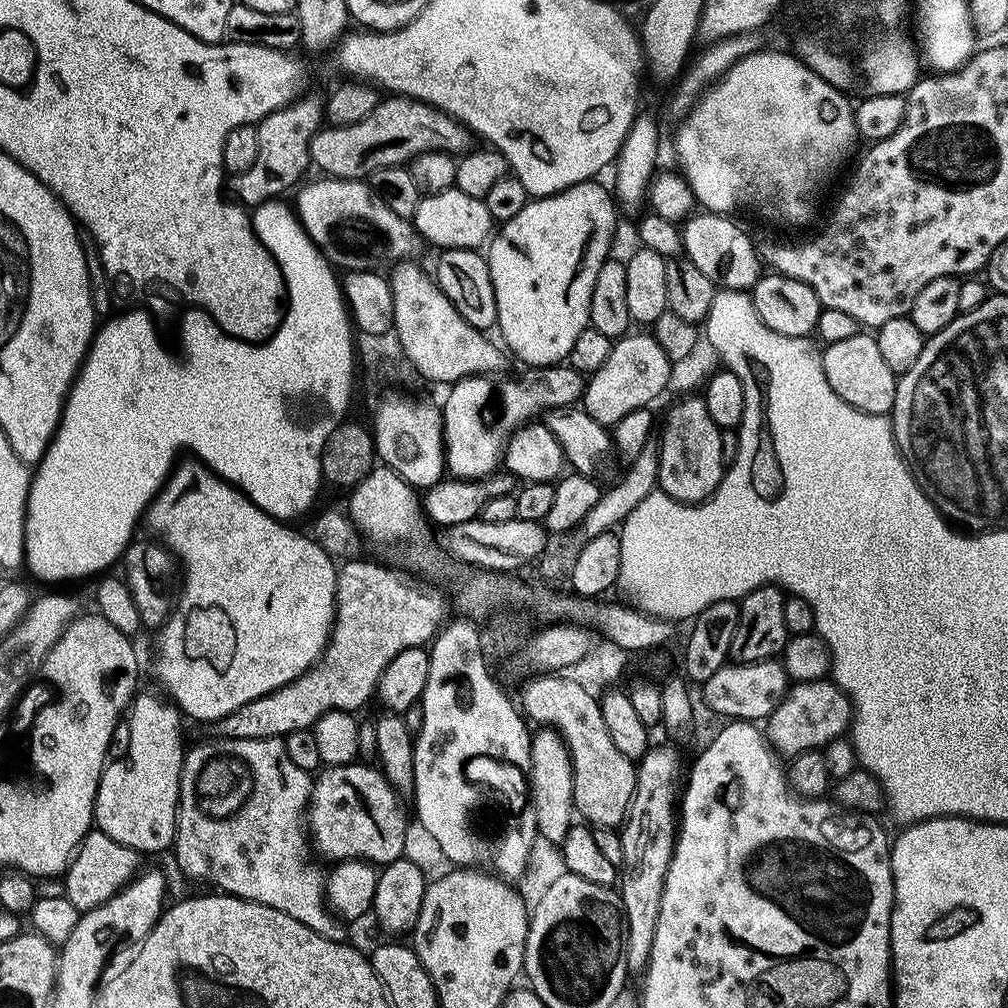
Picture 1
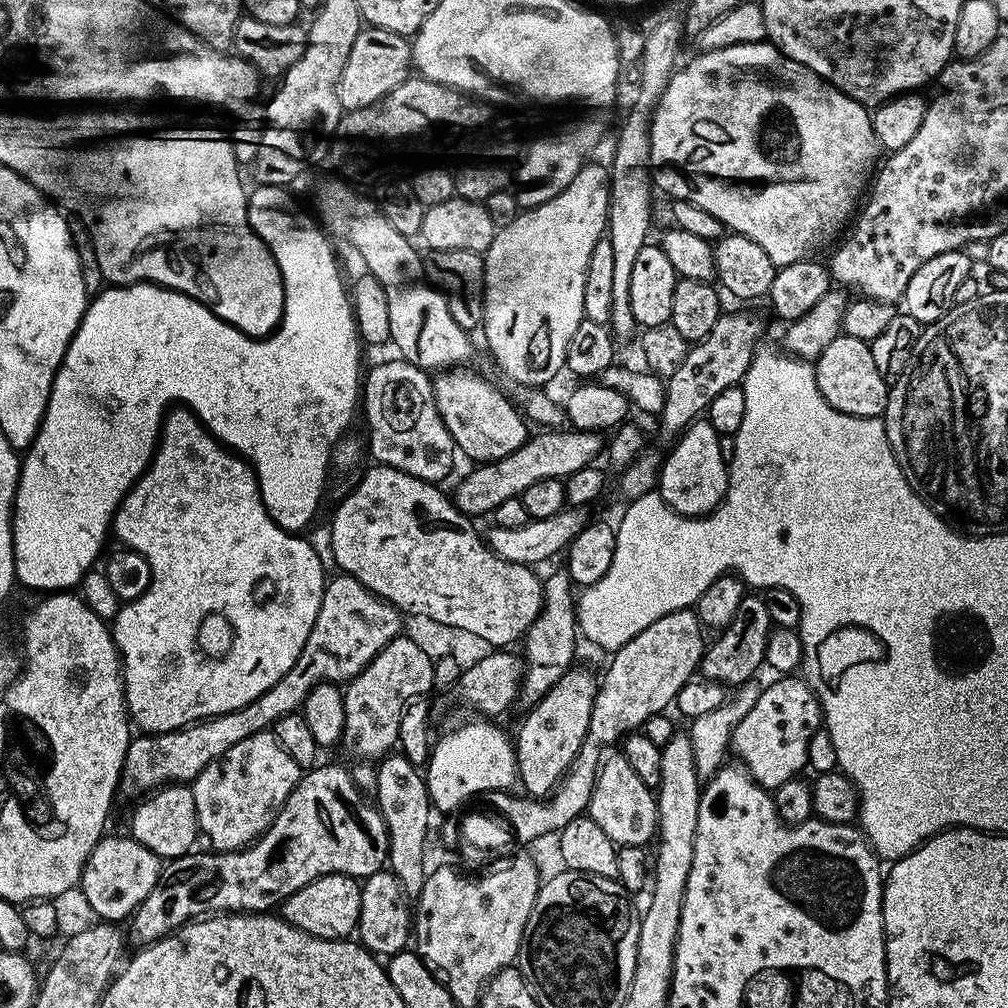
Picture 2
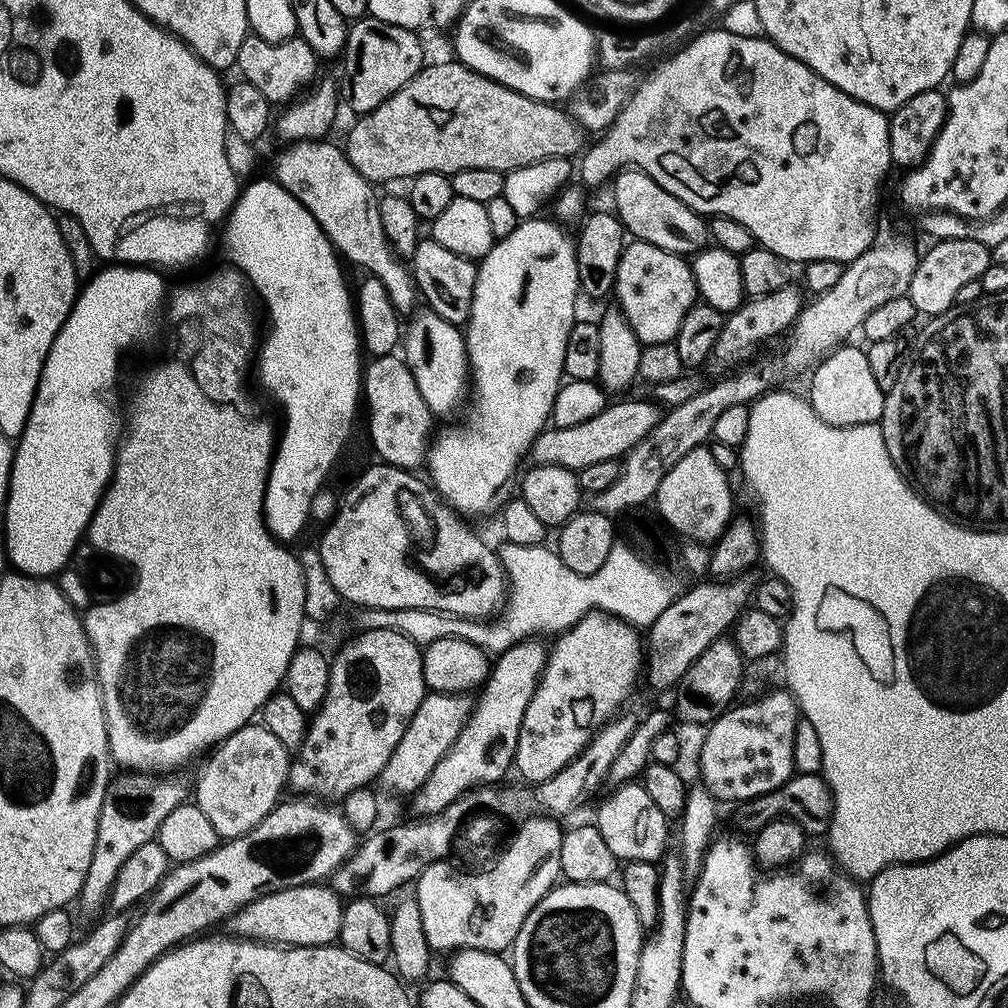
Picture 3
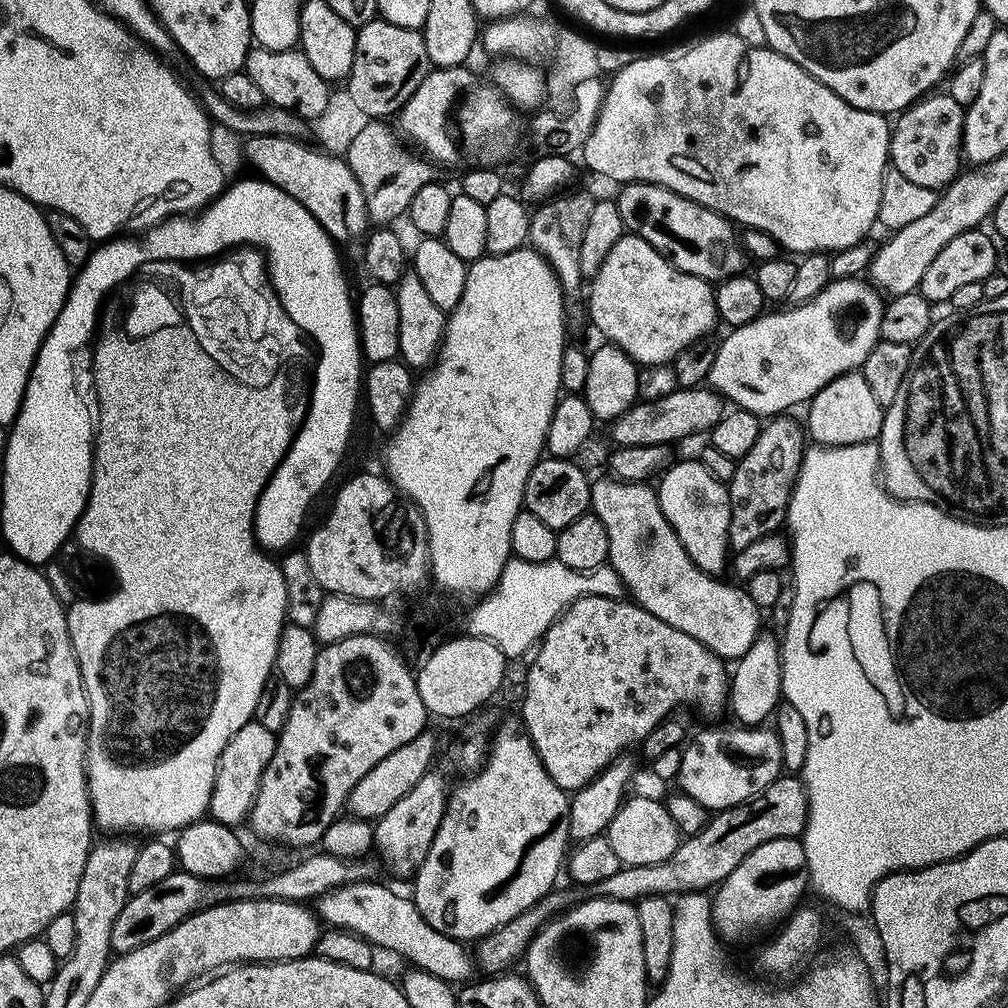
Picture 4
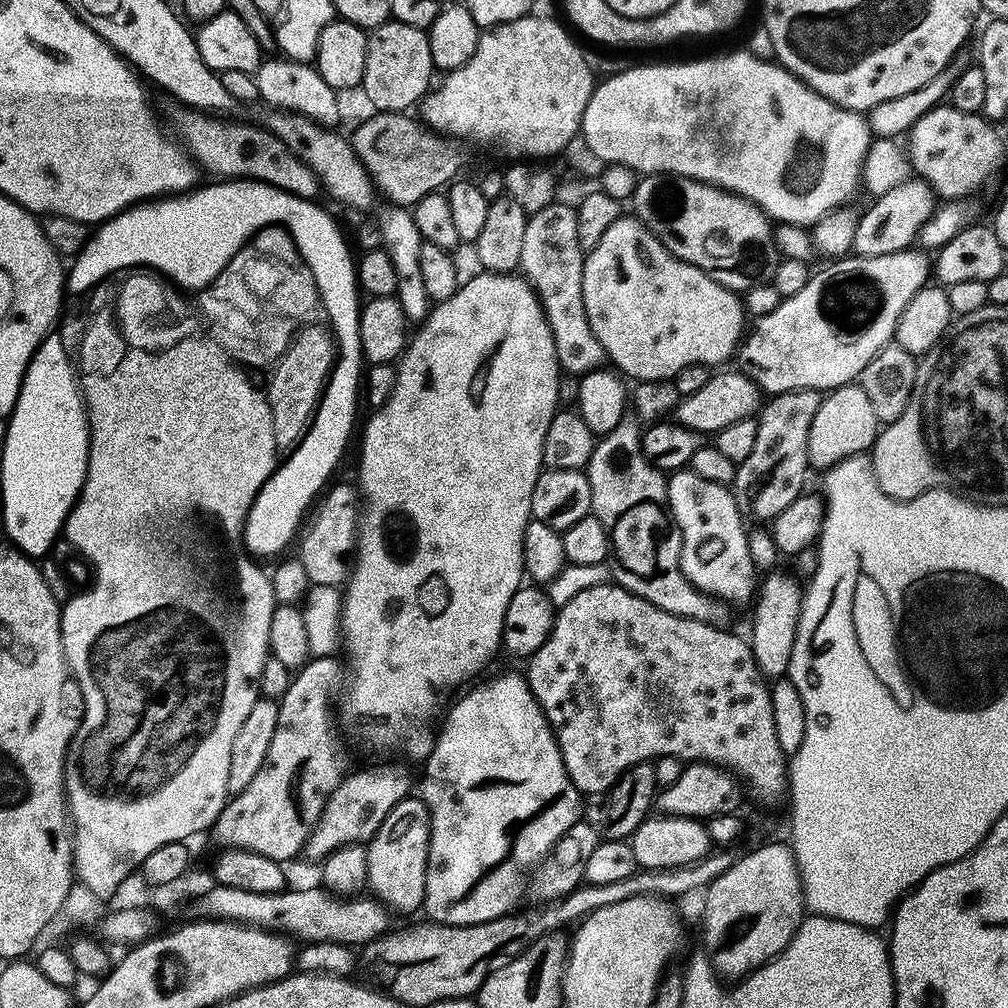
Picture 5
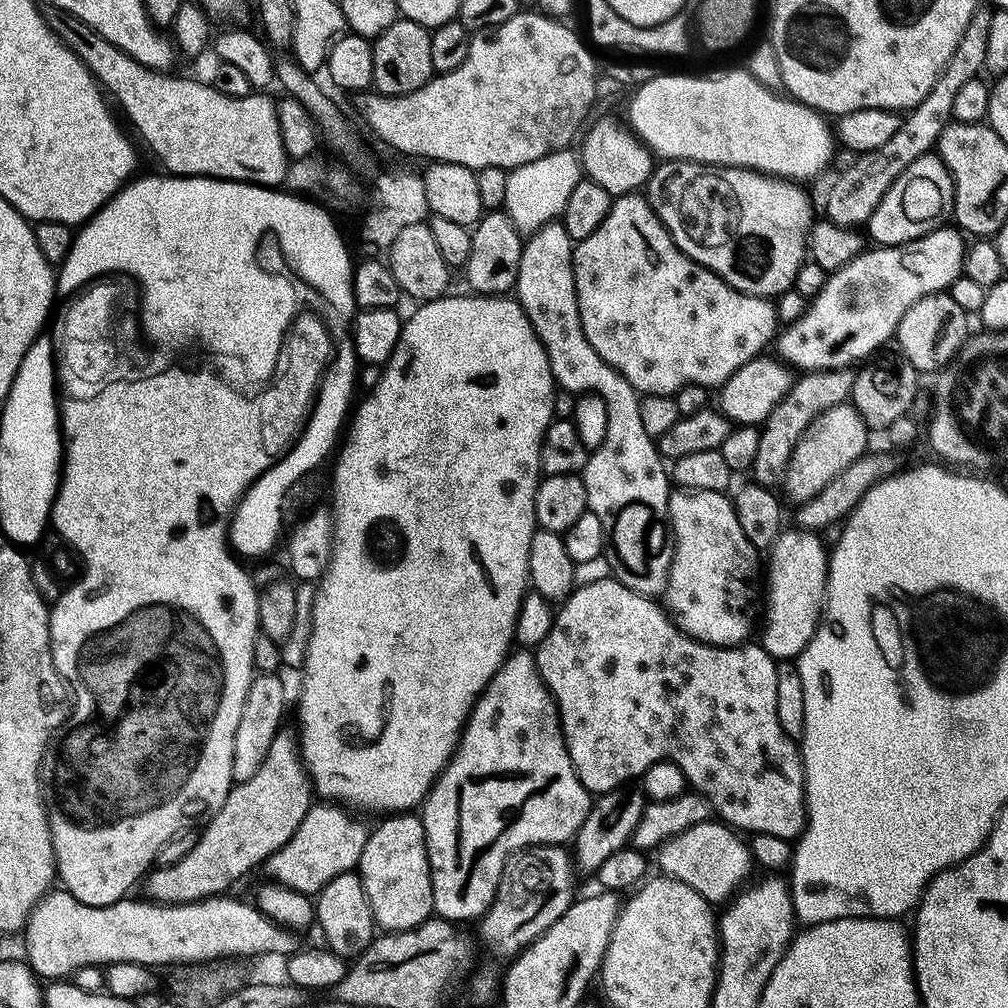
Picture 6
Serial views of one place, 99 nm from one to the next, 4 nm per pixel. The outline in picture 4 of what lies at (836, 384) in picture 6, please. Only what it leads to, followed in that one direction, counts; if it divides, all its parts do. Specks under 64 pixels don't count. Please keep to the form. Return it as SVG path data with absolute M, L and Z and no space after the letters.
M779 414L763 421L758 442L750 446L750 454L736 461L734 478L727 481L730 510L728 543L739 550L758 542L763 536L775 533L781 527L782 513L792 497L792 488L800 473L800 464L806 451L806 432L792 414Z

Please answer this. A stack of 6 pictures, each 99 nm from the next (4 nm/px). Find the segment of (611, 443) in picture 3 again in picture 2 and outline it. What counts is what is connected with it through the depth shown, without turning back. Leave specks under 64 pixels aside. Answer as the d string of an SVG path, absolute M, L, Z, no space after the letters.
M580 429L546 430L544 434L536 433L529 437L519 450L506 458L494 460L488 464L477 465L468 476L458 484L454 494L453 504L460 512L470 518L486 512L491 513L495 508L506 502L510 497L521 497L527 487L542 478L567 479L576 470L587 467L591 460L602 450L601 437L595 432L581 432Z

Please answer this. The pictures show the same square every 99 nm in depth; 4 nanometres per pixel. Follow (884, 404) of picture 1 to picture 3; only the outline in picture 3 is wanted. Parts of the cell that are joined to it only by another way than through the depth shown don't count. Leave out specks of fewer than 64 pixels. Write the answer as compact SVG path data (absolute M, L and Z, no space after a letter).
M840 346L828 352L816 367L812 368L810 377L812 385L806 391L807 399L812 405L814 414L822 418L830 426L849 428L855 424L875 424L884 413L885 393L874 382L874 374L870 370L867 351L861 348Z

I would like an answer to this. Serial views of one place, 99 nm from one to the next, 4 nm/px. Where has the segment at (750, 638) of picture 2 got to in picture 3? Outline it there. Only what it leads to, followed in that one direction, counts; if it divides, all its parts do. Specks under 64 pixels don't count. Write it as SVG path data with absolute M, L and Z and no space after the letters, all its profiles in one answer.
M726 636L717 638L697 658L676 686L675 715L686 722L706 726L730 707L738 688L743 683L745 660L737 650L735 641Z

